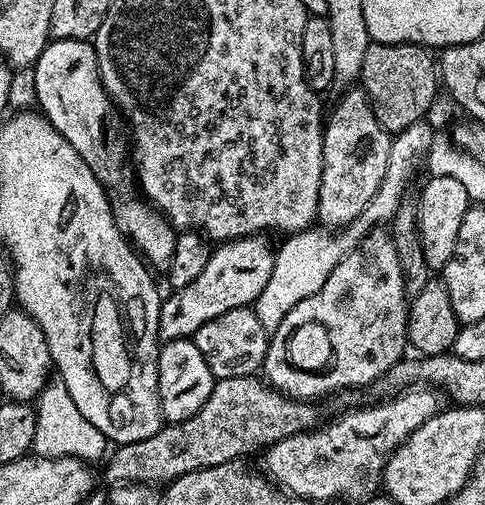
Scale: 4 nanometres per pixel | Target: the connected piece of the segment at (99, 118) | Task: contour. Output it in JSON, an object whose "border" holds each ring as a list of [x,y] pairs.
{"border":[[[49,40],[31,73],[39,112],[60,132],[62,139],[78,151],[90,171],[94,171],[112,202],[112,214],[120,232],[153,270],[167,270],[174,255],[177,230],[138,195],[133,174],[129,166],[128,169],[124,166],[123,155],[108,142],[108,120],[114,114],[114,106],[100,78],[95,44],[91,40]]]}

